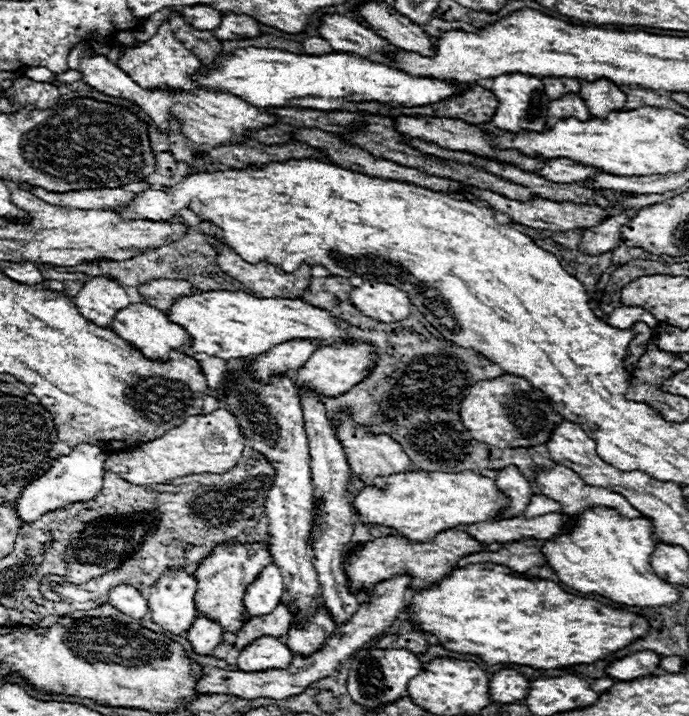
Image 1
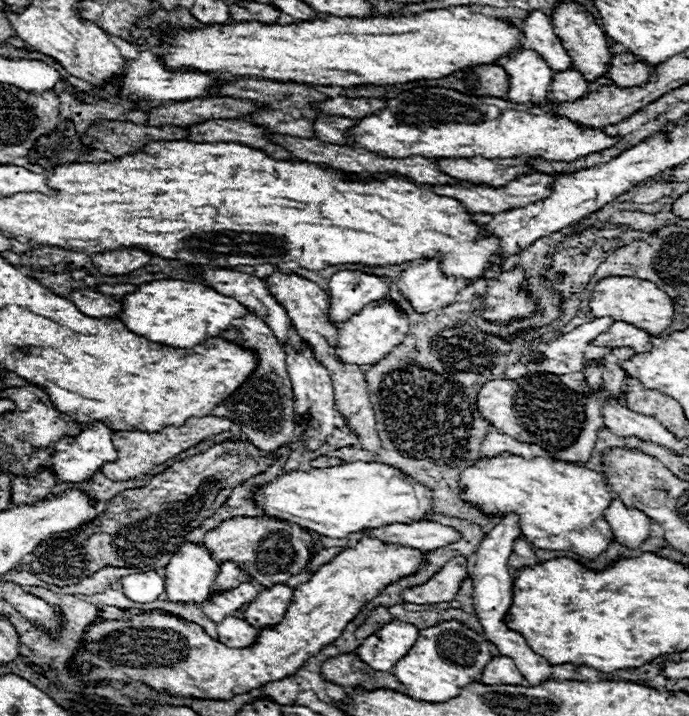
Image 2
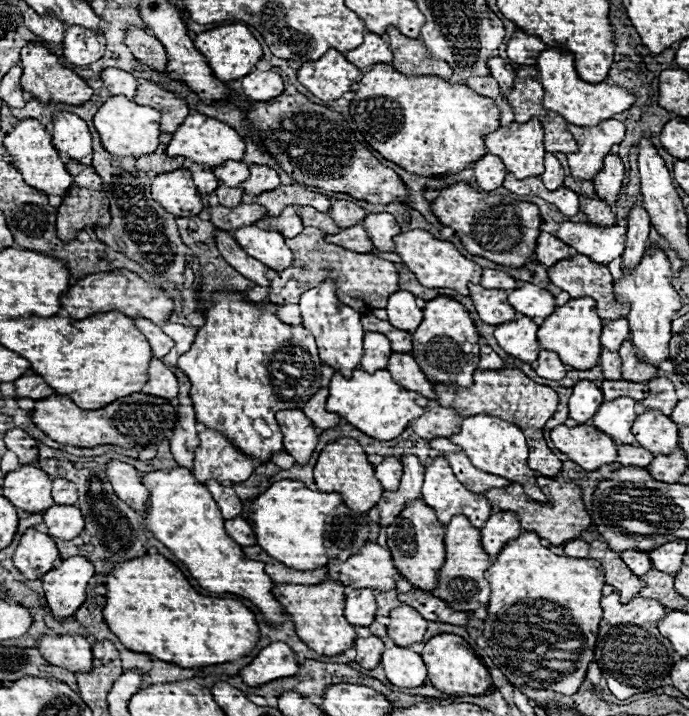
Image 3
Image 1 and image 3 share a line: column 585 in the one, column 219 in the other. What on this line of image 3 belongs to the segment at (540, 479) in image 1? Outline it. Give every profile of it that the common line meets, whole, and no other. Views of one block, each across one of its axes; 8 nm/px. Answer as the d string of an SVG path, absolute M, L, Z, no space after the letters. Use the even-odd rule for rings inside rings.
M208 480L206 488L212 492L218 508L220 508L220 512L222 512L222 516L226 520L240 516L242 504L240 504L240 498L236 496L236 492L230 486L224 486L224 484L216 482L216 480Z

